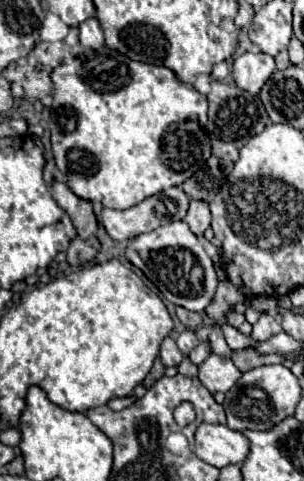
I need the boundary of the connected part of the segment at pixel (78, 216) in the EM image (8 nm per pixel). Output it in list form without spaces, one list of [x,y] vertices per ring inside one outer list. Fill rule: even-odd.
[[[57,178],[51,184],[51,194],[53,194],[55,202],[69,214],[69,218],[77,230],[77,236],[81,240],[89,240],[97,232],[97,218],[93,214],[91,202],[73,194],[67,188],[67,184]]]

